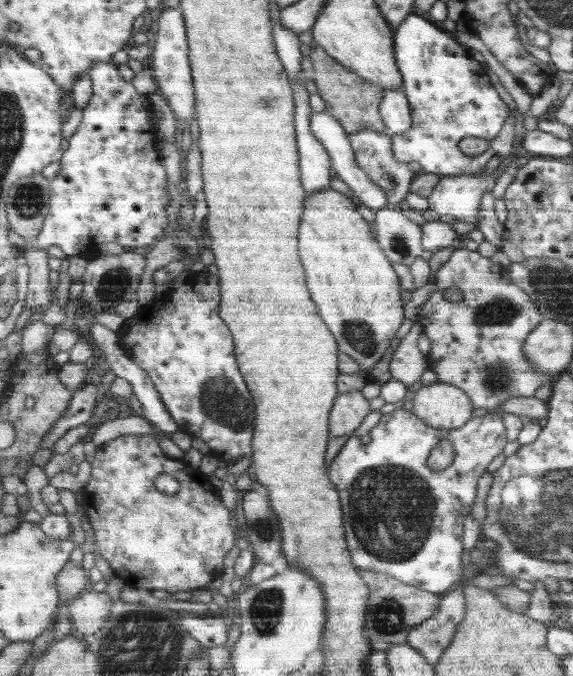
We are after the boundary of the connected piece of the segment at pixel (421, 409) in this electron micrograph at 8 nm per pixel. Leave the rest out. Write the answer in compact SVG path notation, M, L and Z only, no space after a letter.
M440 381L423 385L412 402L411 411L436 428L457 429L476 416L476 405L463 389Z

